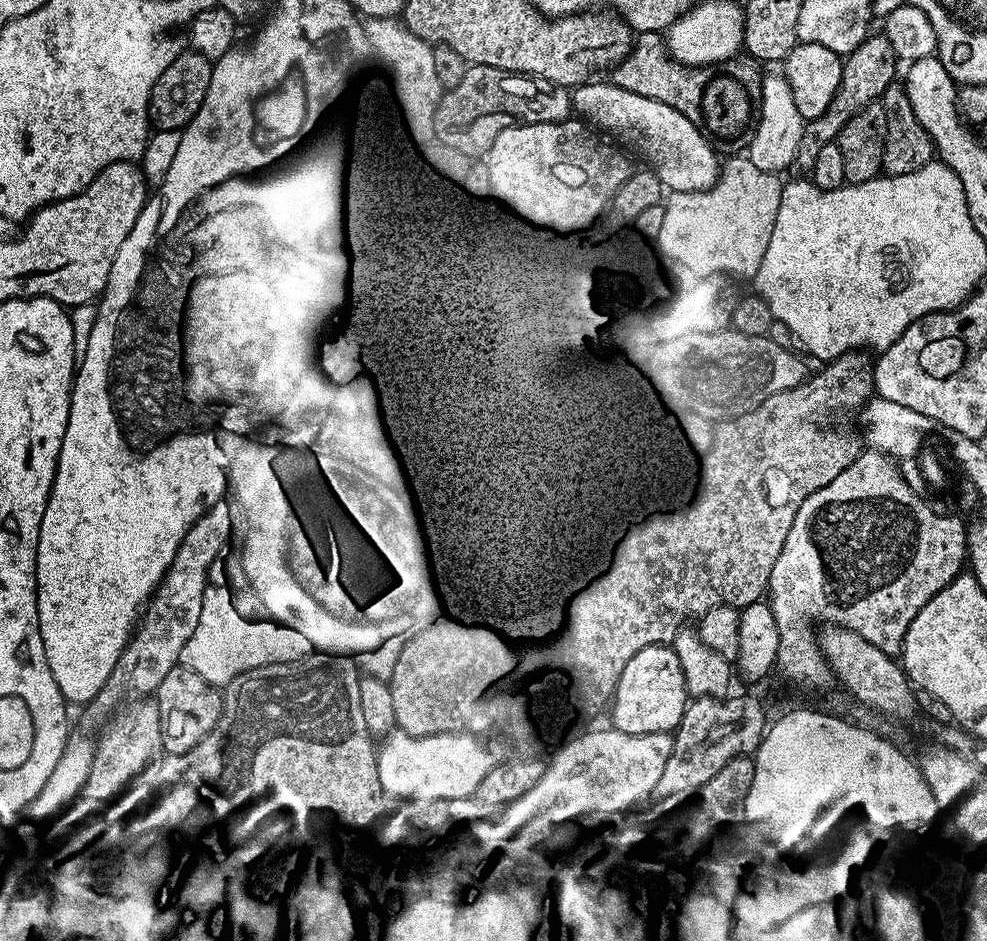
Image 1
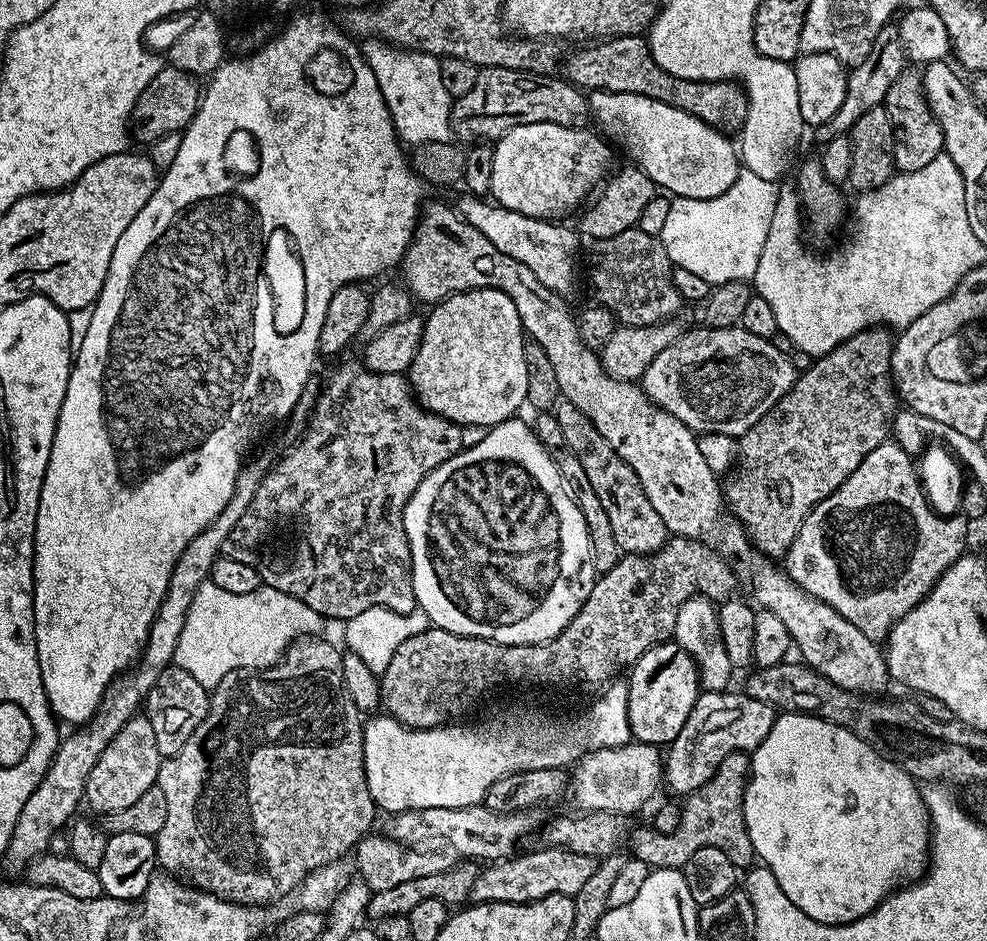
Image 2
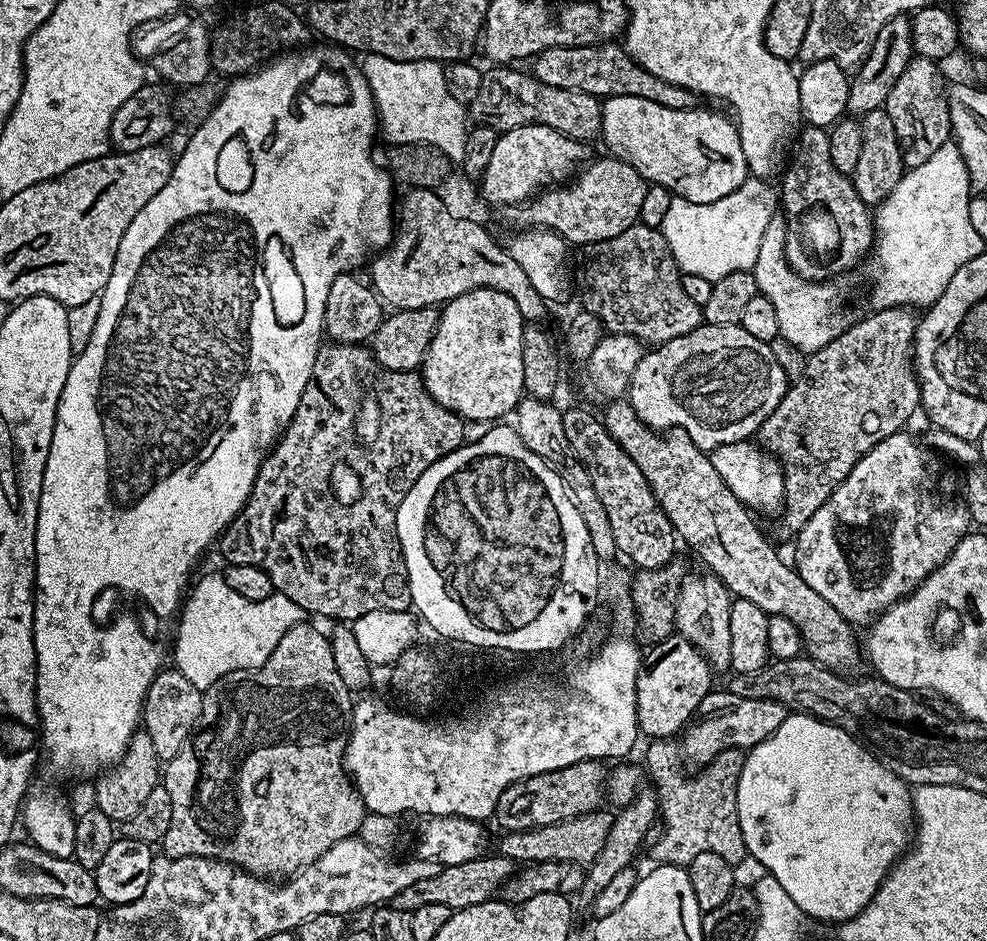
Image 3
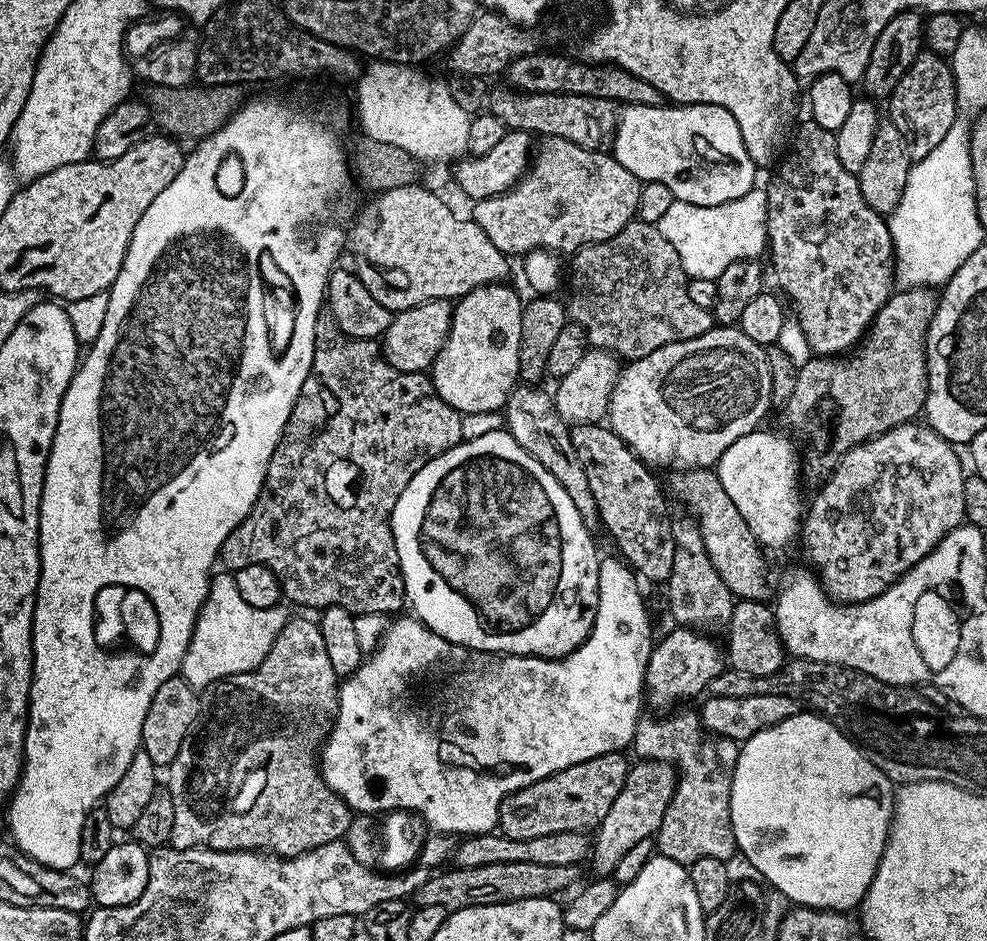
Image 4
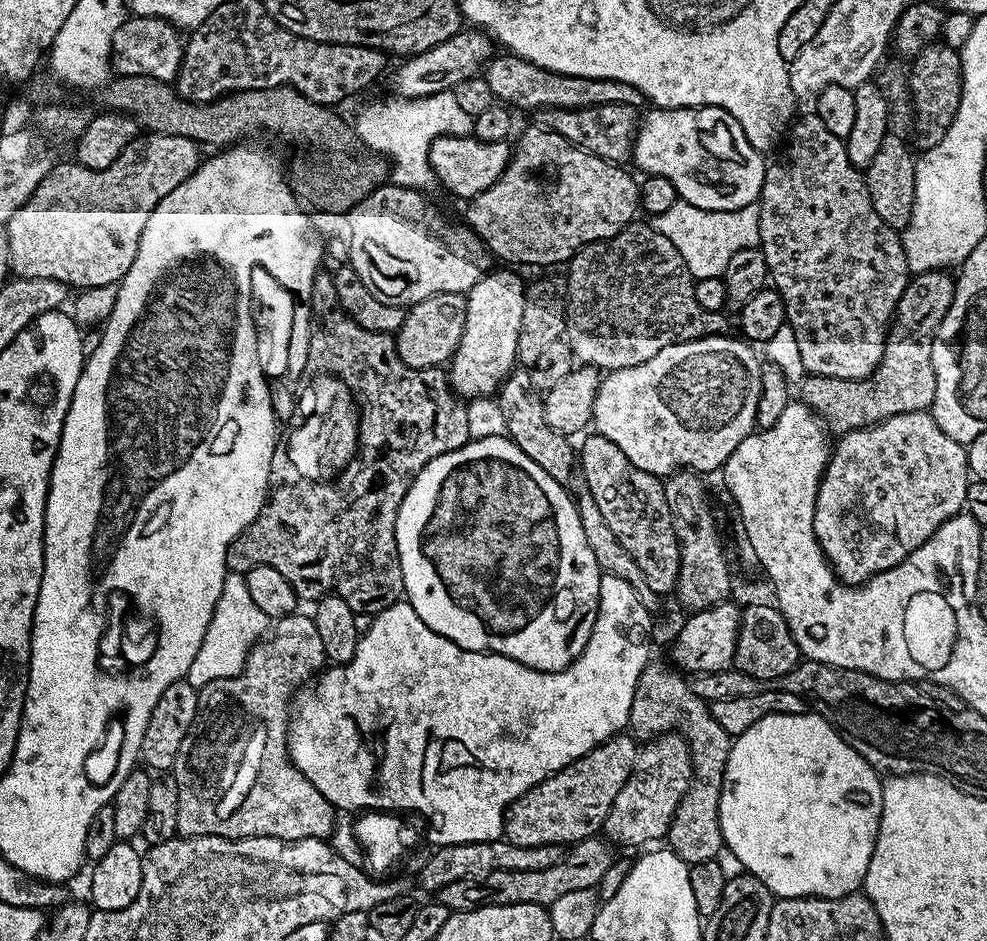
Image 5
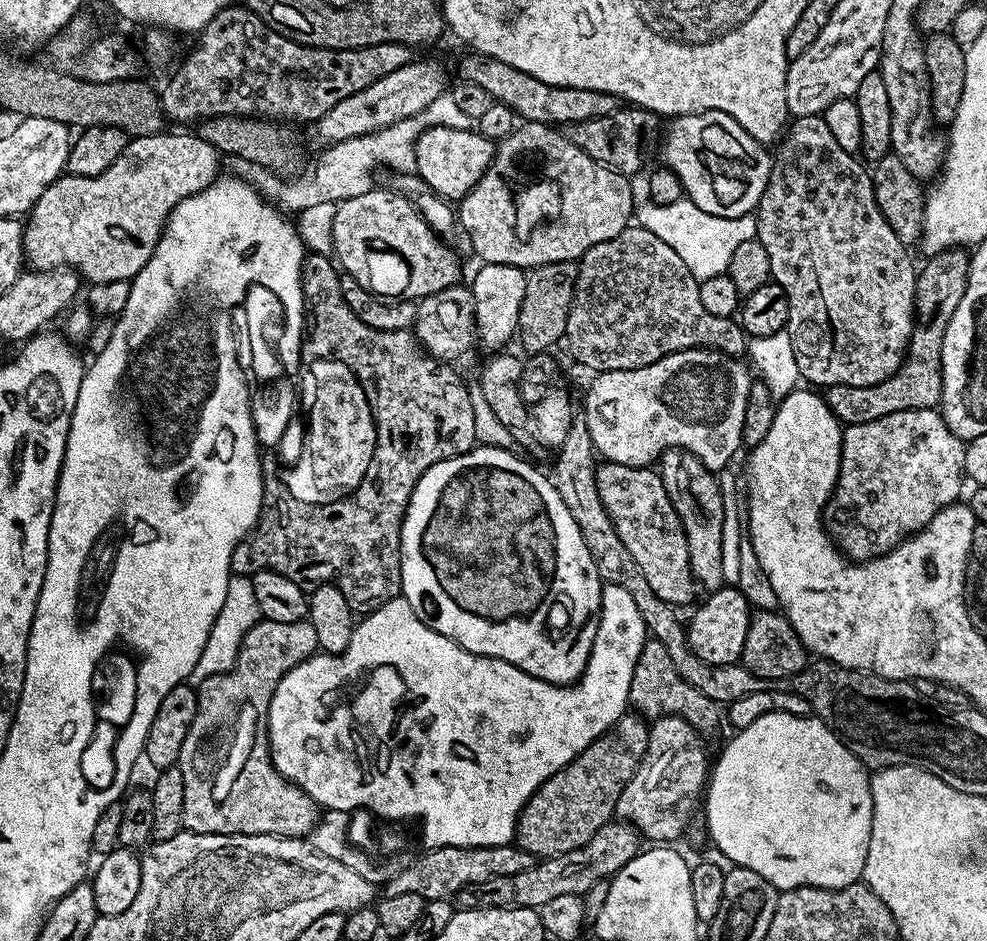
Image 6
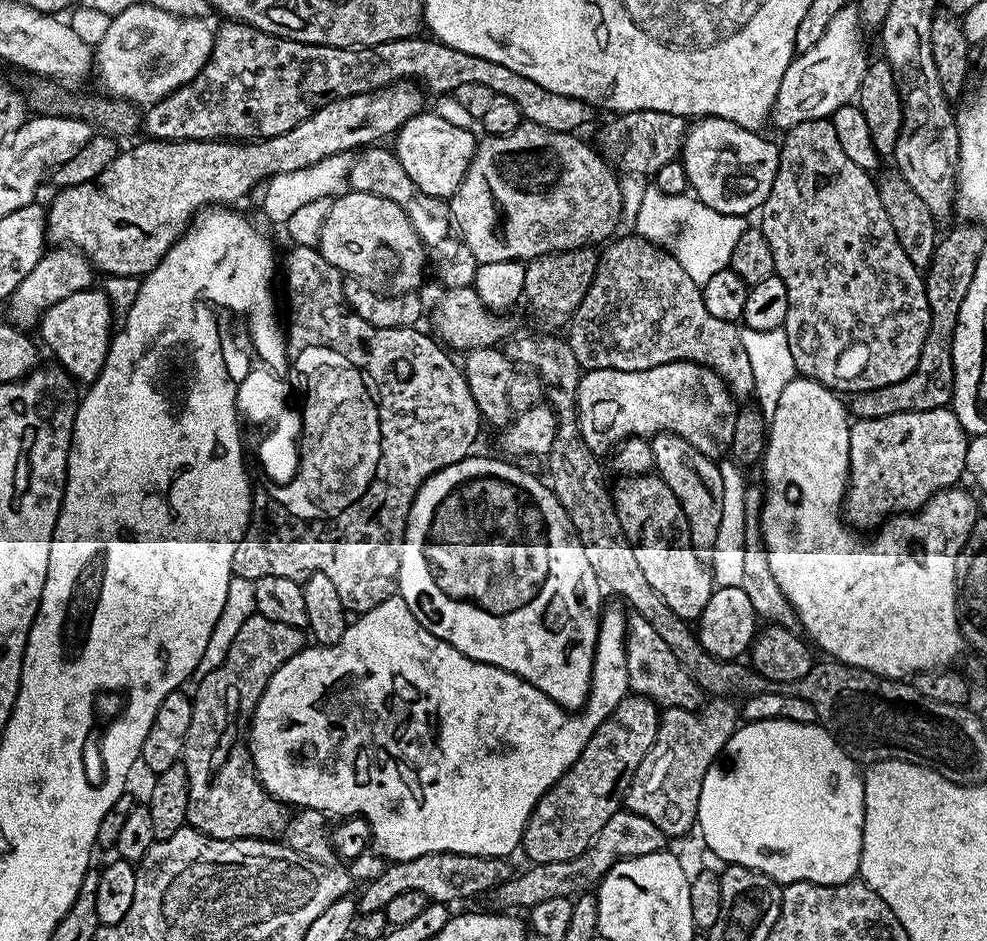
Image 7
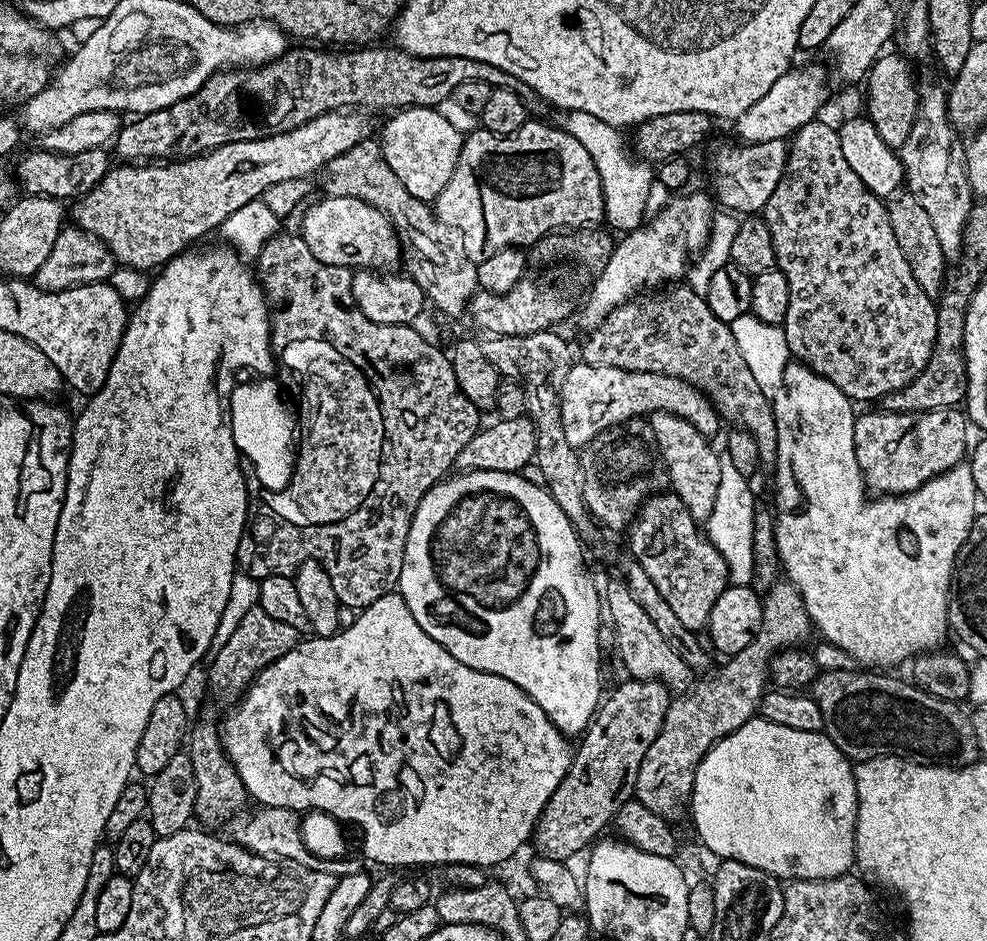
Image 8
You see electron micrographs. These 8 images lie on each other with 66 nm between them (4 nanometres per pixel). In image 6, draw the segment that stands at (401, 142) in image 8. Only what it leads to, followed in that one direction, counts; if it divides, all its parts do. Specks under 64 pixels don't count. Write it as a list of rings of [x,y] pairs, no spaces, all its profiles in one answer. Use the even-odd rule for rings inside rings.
[[[425,128],[416,140],[415,175],[445,201],[459,202],[476,185],[478,178],[482,178],[495,153],[496,144],[472,128]]]

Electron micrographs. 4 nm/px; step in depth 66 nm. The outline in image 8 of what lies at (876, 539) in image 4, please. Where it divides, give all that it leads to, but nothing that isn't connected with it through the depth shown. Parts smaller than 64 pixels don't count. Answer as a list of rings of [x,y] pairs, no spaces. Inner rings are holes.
[[[959,407],[939,408],[929,412],[886,412],[875,410],[857,415],[854,426],[854,446],[858,466],[864,475],[864,487],[869,493],[881,496],[902,496],[906,492],[914,492],[934,477],[941,476],[955,464],[965,459],[970,448],[968,428],[970,421]]]

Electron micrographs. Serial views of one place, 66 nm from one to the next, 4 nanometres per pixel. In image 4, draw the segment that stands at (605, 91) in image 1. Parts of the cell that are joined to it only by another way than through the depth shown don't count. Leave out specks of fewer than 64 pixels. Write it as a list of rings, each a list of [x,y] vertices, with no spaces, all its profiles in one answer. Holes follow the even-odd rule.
[[[663,103],[654,106],[626,104],[619,109],[616,135],[610,141],[610,155],[626,166],[630,174],[634,174],[641,182],[662,182],[662,186],[667,186],[677,200],[700,207],[734,202],[757,187],[758,166],[750,158],[742,130],[738,130],[738,122],[730,110],[717,104],[672,104],[668,108],[664,107]]]

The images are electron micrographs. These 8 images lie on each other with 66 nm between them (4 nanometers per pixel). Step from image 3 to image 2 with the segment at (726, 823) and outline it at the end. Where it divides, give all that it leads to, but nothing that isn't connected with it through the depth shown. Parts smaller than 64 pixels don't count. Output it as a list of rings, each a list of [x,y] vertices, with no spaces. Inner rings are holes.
[[[735,752],[730,758],[722,758],[722,766],[696,792],[687,793],[685,804],[680,808],[680,821],[670,834],[659,833],[651,826],[636,828],[628,840],[628,848],[635,859],[646,862],[649,869],[679,868],[694,854],[694,850],[704,846],[714,846],[730,858],[737,866],[751,865],[754,860],[752,844],[744,821],[744,789],[752,771],[749,753]]]

